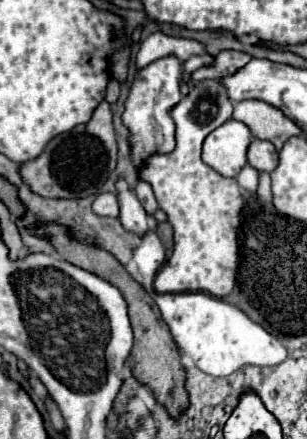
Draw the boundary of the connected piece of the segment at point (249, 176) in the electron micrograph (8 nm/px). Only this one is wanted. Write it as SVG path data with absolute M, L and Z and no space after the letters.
M247 164L247 166L239 172L237 182L239 182L239 186L241 186L243 190L247 190L247 192L251 192L251 194L255 194L257 184L259 184L259 172L257 172L253 166L249 166L249 164Z

